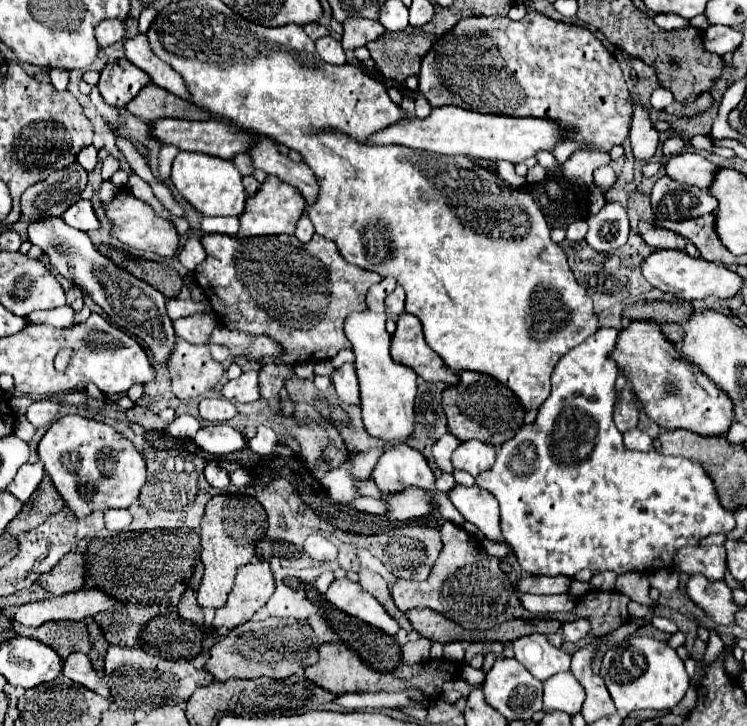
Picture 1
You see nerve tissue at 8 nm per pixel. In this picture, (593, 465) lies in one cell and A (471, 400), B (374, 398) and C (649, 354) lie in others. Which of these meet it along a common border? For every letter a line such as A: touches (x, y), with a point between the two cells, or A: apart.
A: touches (511, 437)
B: apart
C: touches (612, 350)

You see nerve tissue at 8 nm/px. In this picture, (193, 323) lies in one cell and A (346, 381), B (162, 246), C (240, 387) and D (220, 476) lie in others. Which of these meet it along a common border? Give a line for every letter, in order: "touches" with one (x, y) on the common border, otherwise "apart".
A: apart
B: apart
C: apart
D: apart

